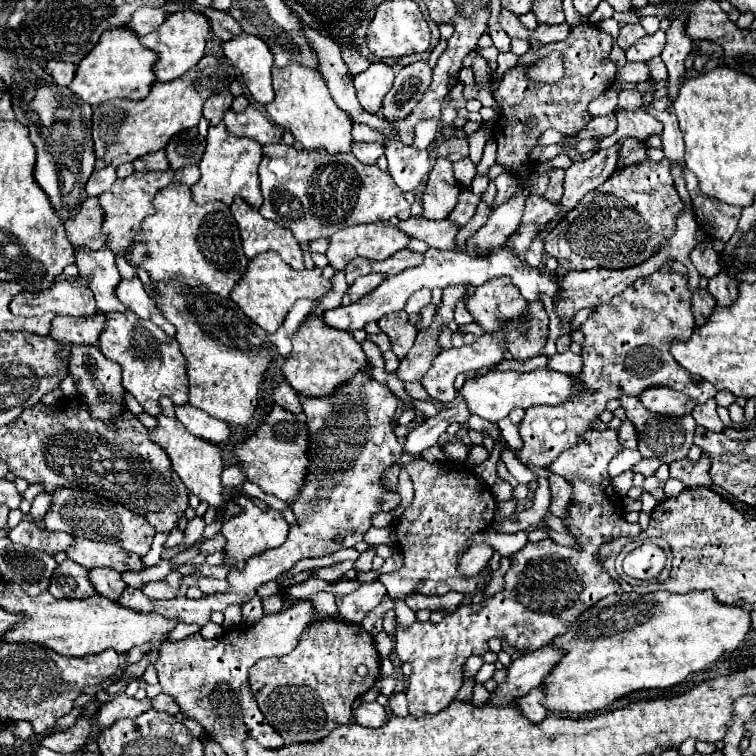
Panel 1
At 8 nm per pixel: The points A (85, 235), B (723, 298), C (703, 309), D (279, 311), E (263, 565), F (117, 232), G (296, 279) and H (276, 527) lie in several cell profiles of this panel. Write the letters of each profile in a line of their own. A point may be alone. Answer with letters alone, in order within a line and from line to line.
A
B
C
D G
E
F
H

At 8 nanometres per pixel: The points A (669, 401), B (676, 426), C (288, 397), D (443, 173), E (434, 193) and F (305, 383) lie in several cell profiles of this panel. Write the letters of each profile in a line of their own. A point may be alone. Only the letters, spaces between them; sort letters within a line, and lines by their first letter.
A
B
C
D E
F

